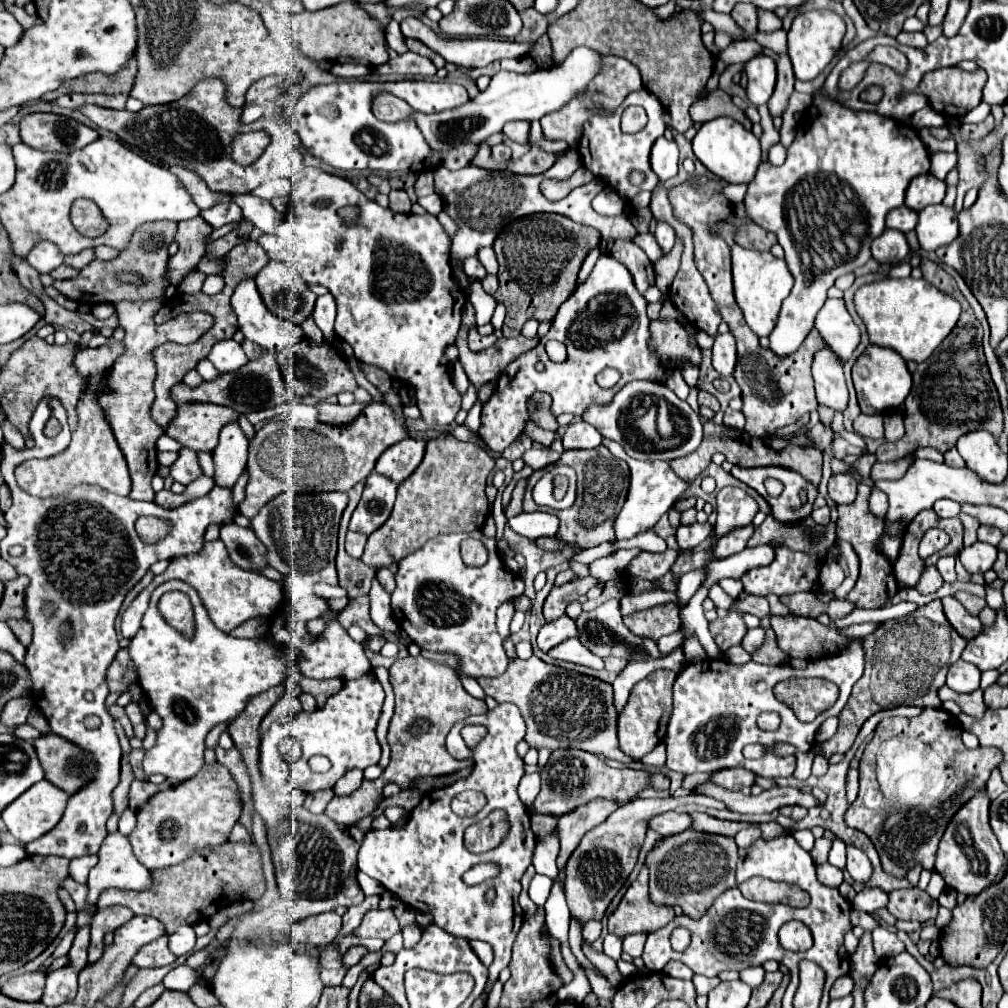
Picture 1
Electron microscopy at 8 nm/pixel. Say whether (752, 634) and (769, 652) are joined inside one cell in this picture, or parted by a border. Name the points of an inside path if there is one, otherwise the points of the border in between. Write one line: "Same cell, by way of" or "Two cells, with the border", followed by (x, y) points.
Two cells, with the border (752, 654), (754, 654), (757, 650), (760, 650), (760, 647), (764, 644), (766, 638), (765, 631)

